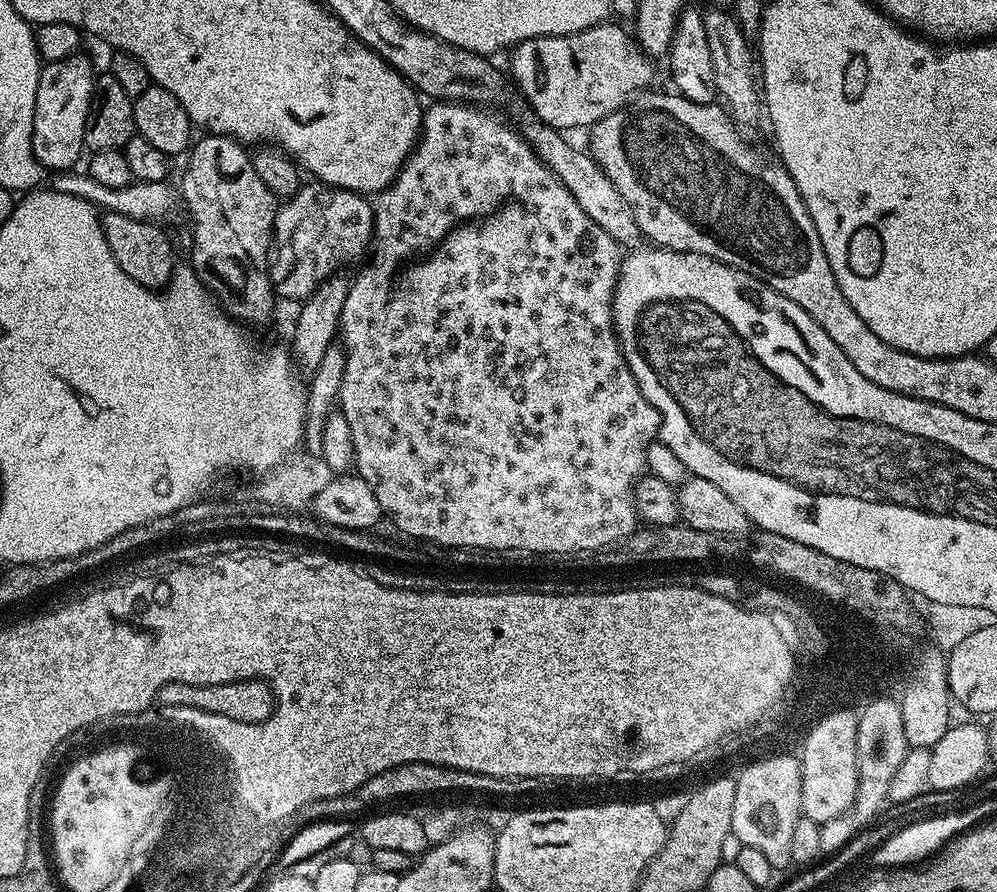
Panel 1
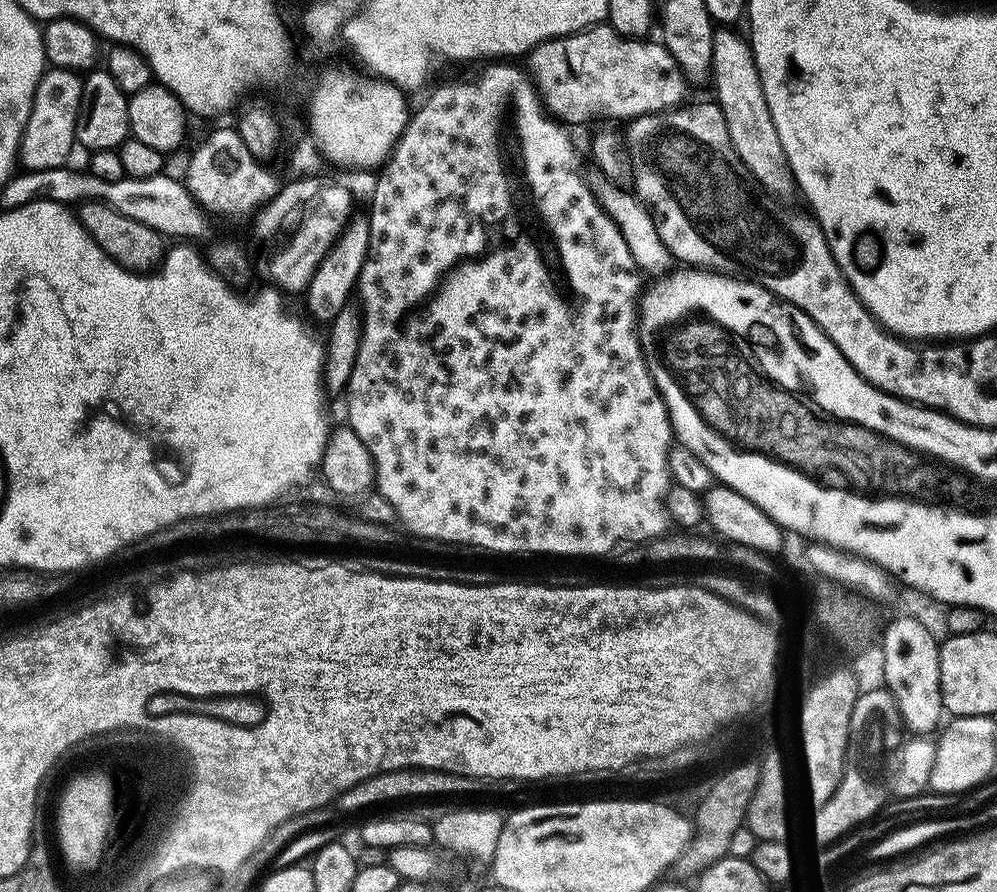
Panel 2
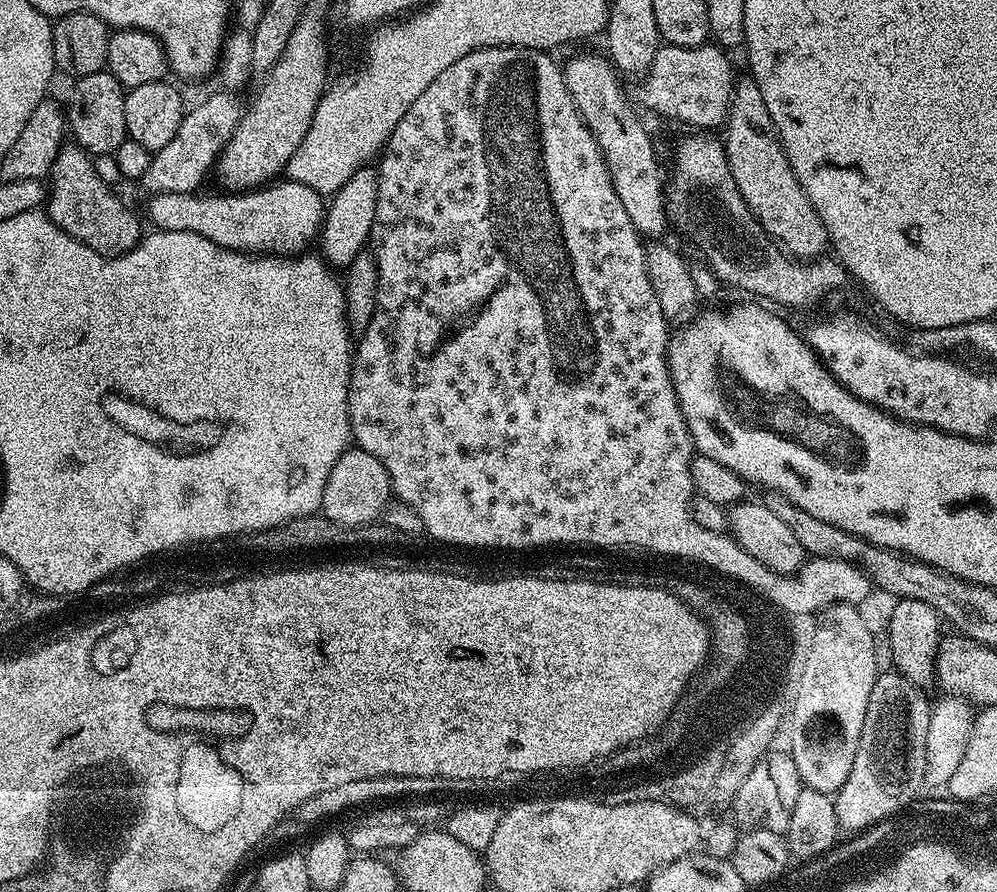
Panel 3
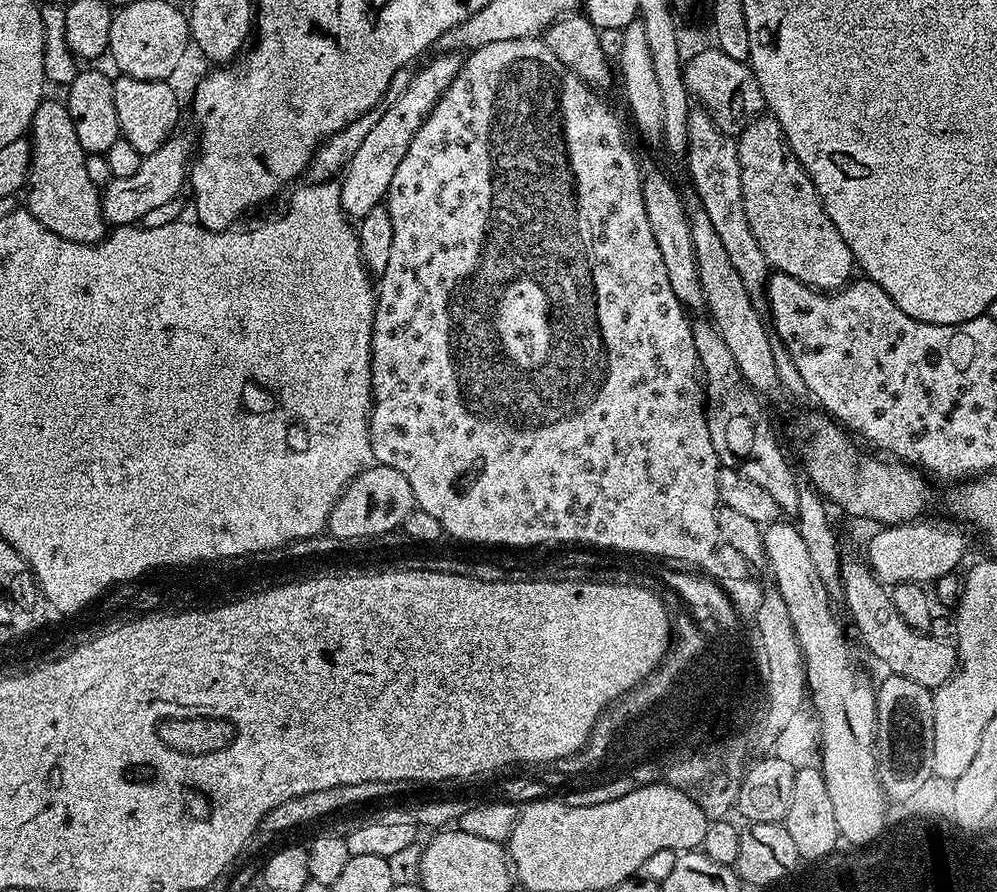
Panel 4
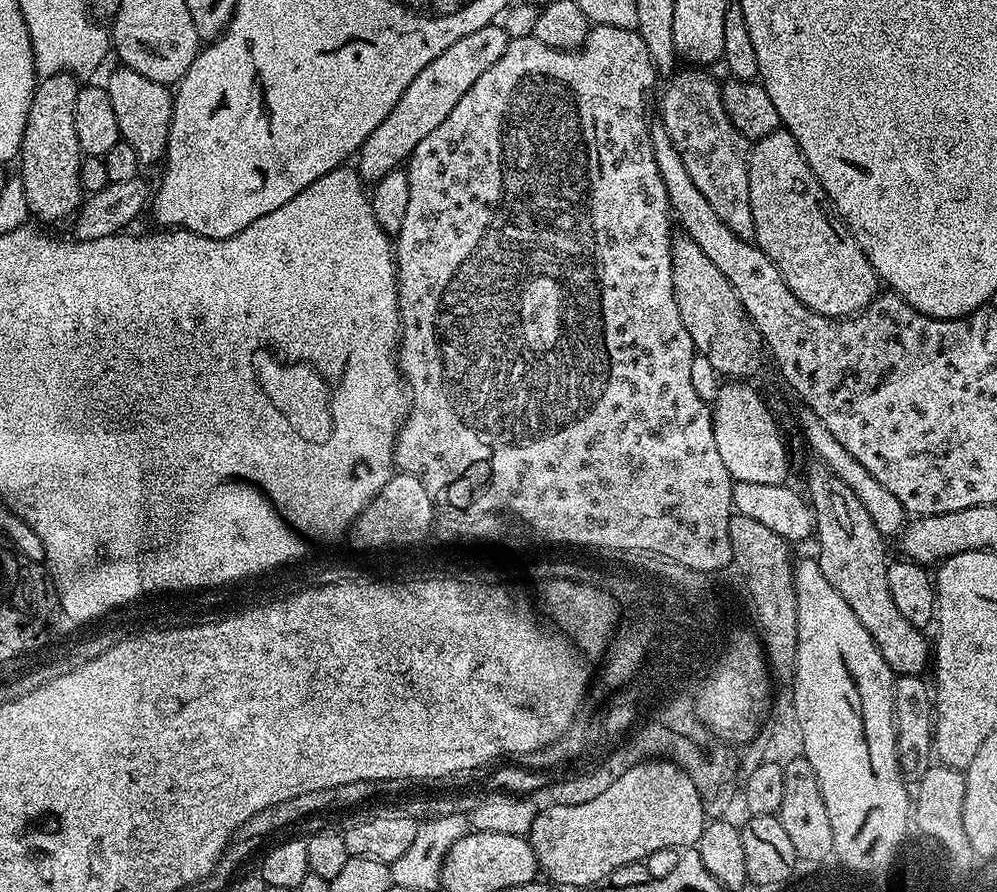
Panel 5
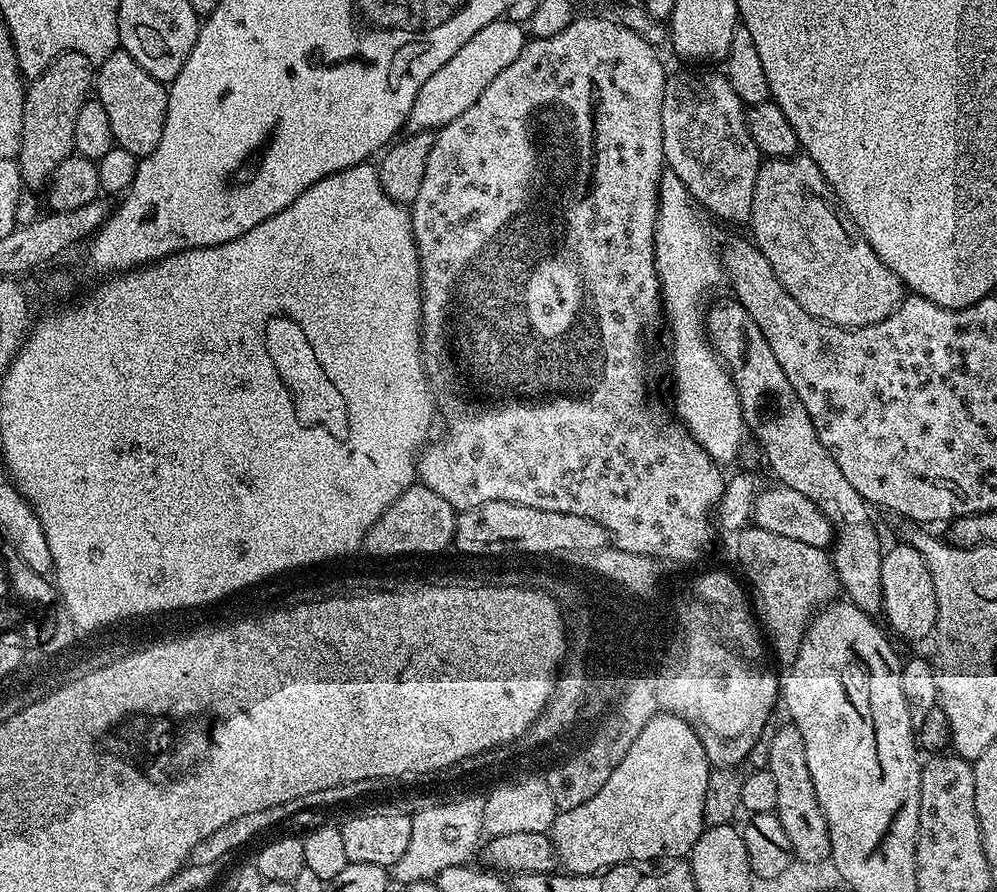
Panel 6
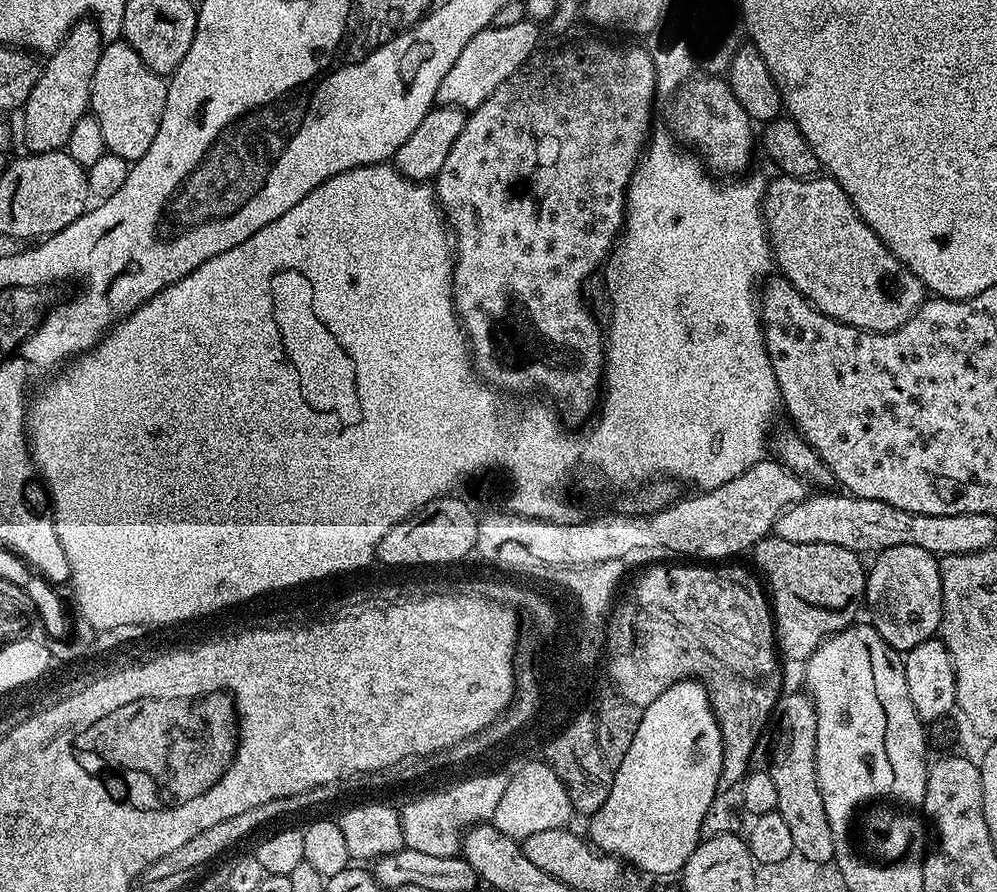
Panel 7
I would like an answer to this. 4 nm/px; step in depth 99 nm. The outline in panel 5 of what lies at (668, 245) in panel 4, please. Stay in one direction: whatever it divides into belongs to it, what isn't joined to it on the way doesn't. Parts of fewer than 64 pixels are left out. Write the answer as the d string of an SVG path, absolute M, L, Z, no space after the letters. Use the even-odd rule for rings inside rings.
M683 234L672 241L672 277L674 278L674 302L678 302L678 314L682 314L682 326L690 334L697 353L717 374L732 382L748 382L764 368L766 349L764 339L746 314L738 294L730 286L726 274L702 254L698 242Z

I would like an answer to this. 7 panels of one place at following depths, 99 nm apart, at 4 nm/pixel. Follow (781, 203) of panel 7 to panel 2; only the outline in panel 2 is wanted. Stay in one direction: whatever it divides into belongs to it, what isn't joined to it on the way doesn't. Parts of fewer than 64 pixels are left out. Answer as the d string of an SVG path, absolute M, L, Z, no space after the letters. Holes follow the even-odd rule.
M720 26L712 34L714 46L710 77L712 76L712 84L716 87L715 103L719 104L726 118L726 130L730 130L730 142L749 177L765 193L768 191L772 196L788 196L791 192L797 191L796 181L792 179L786 150L782 150L782 142L778 142L778 130L774 130L774 118L770 118L770 106L766 106L766 94L762 94L762 78L754 62L752 45L743 35L740 37L738 33L732 31L736 30Z

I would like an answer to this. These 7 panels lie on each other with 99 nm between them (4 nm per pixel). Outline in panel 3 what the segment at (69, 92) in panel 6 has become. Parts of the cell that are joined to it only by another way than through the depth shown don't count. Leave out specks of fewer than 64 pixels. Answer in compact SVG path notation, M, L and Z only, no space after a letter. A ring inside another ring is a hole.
M68 142L52 163L46 180L46 214L70 238L106 257L134 250L142 239L140 220L115 196L113 185L98 178L93 157L79 144Z

